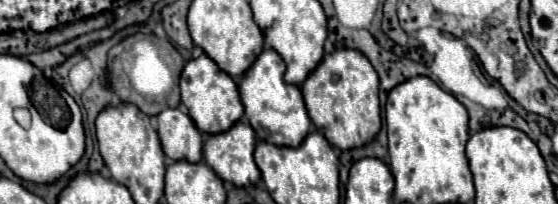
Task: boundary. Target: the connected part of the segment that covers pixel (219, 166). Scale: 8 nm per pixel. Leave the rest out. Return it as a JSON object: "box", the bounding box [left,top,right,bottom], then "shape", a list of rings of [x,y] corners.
{"box":[203,122,261,188],"shape":[[[237,122],[231,130],[207,138],[203,158],[221,180],[247,188],[261,178],[261,172],[253,160],[253,150],[253,128],[247,122]]]}

